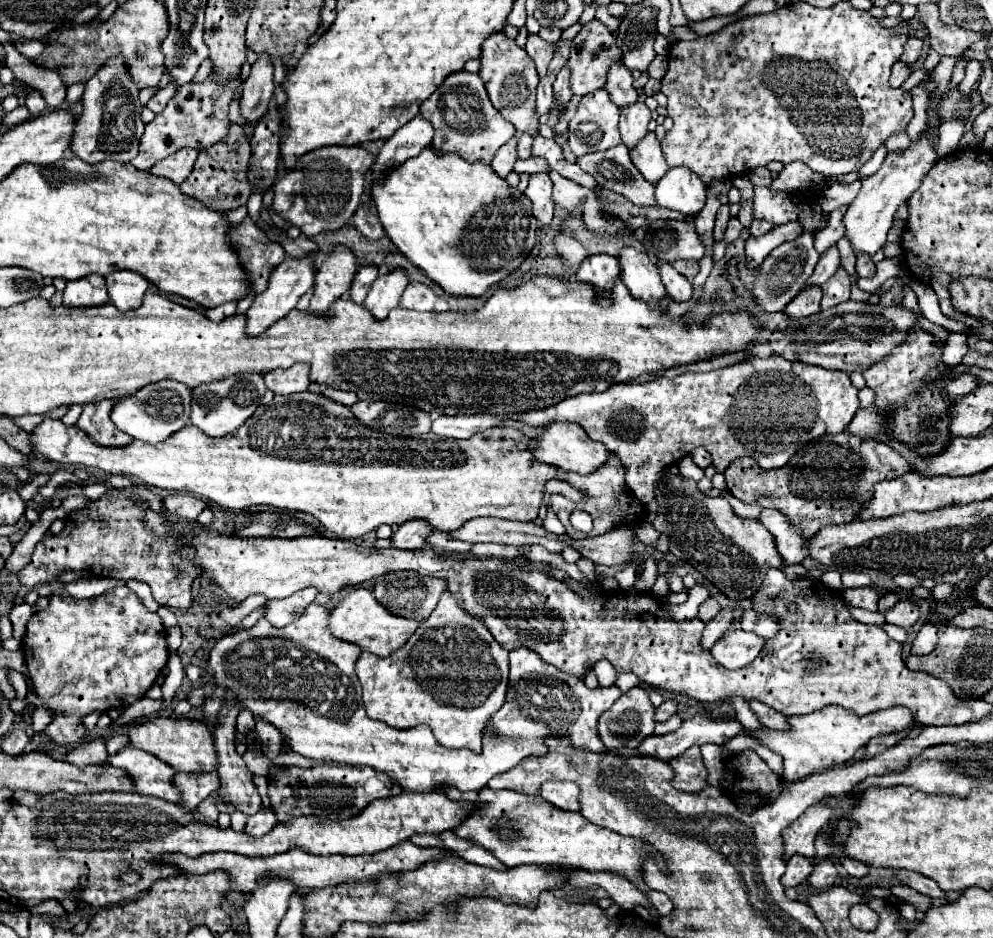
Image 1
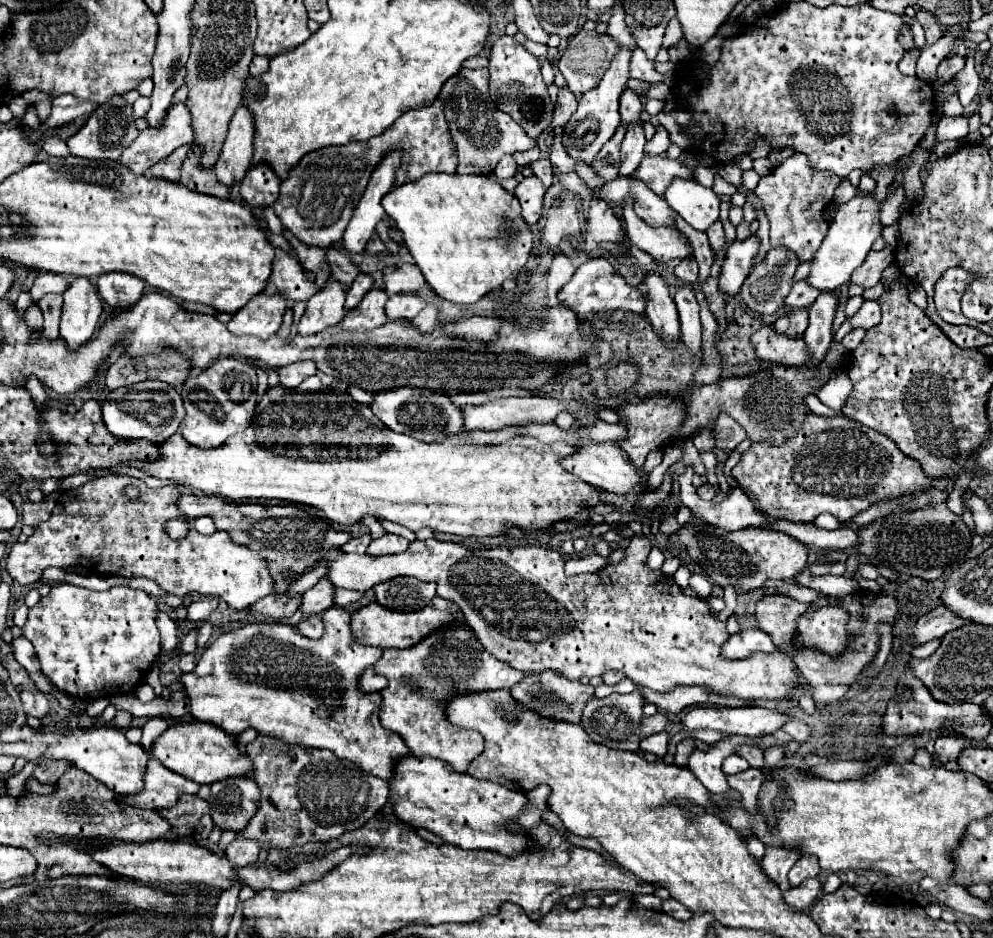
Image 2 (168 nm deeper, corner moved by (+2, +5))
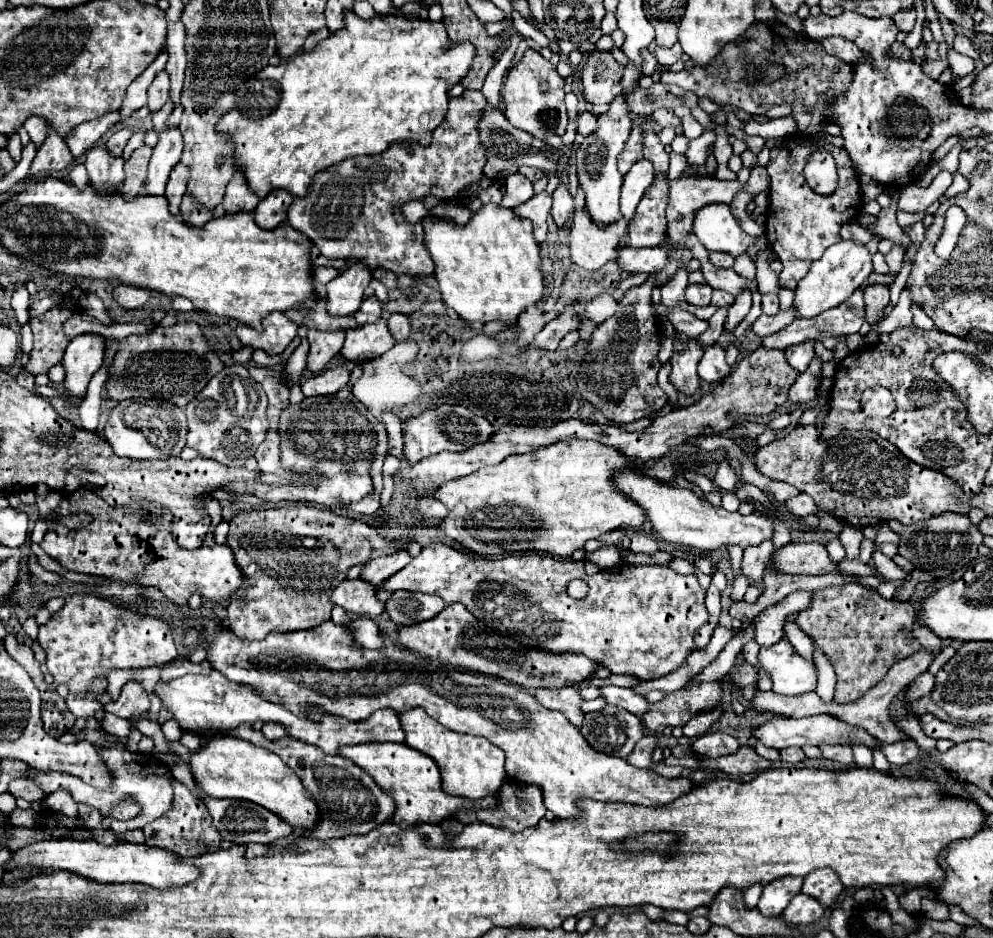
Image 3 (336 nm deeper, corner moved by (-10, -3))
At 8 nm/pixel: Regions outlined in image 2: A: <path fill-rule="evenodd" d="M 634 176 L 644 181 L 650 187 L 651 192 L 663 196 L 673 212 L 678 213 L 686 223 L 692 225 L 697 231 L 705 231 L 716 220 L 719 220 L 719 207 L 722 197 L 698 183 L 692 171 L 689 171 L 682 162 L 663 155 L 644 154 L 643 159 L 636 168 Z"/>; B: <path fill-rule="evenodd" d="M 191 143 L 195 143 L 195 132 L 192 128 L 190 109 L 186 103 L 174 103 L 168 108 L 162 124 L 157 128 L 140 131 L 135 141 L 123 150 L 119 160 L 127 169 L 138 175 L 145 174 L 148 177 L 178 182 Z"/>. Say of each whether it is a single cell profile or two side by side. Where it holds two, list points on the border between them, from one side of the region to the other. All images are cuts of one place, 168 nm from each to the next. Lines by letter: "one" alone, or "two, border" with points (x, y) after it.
A: two, border (693, 178), (675, 177), (665, 187), (663, 195)
B: two, border (188, 146), (182, 144), (174, 148), (164, 158), (152, 164), (145, 171), (145, 174)

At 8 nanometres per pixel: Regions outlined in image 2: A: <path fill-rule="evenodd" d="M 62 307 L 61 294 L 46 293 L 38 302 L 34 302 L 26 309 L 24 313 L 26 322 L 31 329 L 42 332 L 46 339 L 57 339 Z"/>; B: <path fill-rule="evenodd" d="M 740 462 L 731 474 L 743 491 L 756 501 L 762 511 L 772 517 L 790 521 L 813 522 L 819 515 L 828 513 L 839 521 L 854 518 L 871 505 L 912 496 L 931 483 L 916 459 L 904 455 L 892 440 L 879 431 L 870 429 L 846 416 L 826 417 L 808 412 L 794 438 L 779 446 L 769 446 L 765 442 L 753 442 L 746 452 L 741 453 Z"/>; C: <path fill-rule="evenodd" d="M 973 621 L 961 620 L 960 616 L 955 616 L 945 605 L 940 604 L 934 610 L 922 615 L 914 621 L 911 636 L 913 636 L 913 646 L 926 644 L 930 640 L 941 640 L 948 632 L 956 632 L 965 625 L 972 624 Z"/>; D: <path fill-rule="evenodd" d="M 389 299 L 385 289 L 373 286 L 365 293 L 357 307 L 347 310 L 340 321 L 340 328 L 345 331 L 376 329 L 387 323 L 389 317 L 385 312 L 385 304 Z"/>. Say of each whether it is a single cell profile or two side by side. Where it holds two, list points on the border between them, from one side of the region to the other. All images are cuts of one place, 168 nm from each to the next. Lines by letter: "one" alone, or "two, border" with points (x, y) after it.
A: two, border (37, 302), (36, 304), (42, 315), (42, 331)
B: one
C: one
D: one

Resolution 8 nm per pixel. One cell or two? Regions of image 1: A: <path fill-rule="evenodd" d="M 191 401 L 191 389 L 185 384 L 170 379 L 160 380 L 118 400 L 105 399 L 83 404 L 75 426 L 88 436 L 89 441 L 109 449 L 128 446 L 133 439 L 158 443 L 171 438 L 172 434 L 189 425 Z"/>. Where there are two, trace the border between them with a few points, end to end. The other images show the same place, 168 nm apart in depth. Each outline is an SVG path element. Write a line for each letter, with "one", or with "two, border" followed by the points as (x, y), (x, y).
A: two, border (115, 400), (109, 412), (109, 419), (118, 429), (133, 438)

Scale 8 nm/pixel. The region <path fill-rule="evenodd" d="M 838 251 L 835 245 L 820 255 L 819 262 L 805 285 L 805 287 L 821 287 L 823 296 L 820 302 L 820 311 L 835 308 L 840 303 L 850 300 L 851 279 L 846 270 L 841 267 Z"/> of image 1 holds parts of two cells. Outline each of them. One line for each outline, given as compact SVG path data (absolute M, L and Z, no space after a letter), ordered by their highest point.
M832 246L825 253L820 255L818 264L815 266L815 270L812 276L807 280L805 287L807 286L822 286L827 280L832 278L833 274L838 271L838 267L841 267L840 254L838 248Z
M838 267L838 271L832 278L822 284L823 296L820 302L820 311L829 310L850 300L851 279L843 267Z

